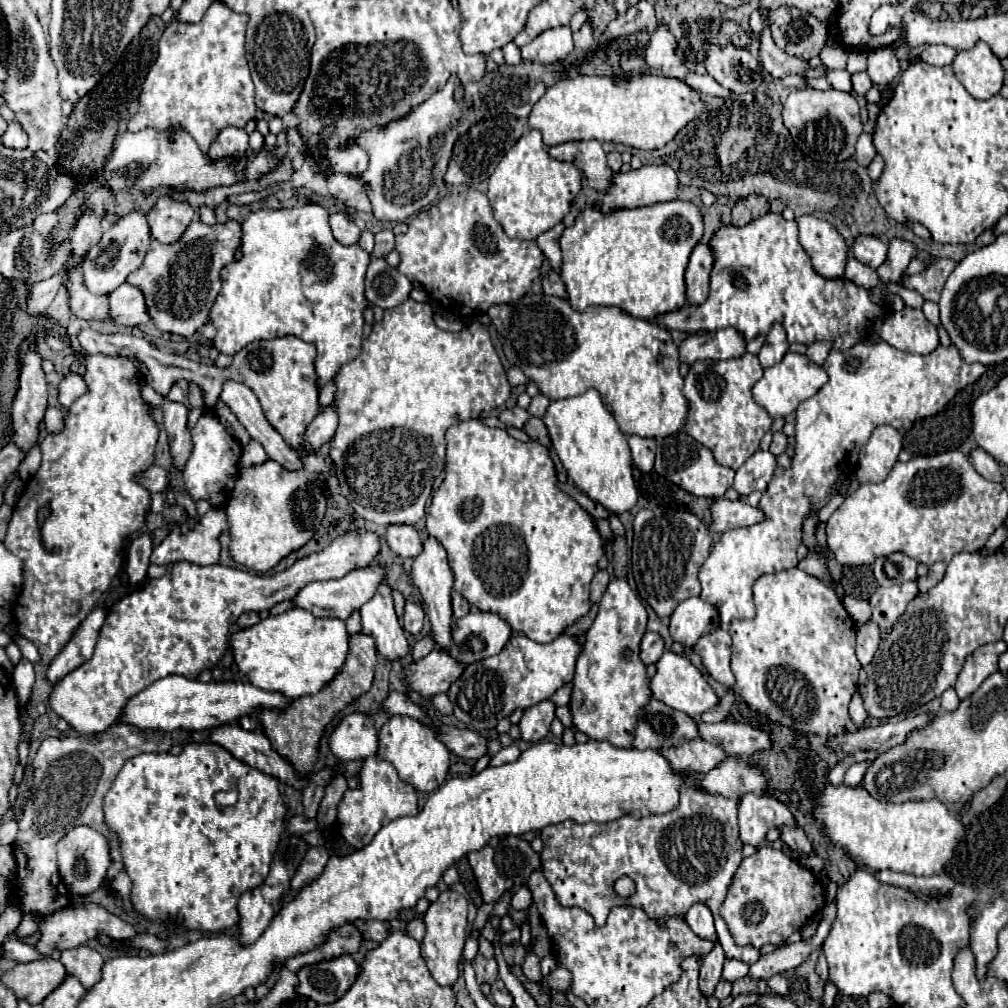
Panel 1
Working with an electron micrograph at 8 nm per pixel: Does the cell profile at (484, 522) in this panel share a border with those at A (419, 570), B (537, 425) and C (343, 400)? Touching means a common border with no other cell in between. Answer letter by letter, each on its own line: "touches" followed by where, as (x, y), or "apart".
A: touches (446, 557)
B: touches (541, 442)
C: touches (444, 437)

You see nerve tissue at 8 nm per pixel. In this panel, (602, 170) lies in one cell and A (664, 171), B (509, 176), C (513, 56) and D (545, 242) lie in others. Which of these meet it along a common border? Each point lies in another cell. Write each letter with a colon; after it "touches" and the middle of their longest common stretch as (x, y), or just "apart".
A: touches (611, 185)
B: touches (564, 161)
C: apart
D: apart

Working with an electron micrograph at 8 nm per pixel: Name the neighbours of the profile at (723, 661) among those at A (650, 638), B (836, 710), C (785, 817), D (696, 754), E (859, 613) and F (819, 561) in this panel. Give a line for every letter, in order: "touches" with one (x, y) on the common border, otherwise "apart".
A: apart
B: touches (730, 658)
C: apart
D: apart
E: apart
F: apart

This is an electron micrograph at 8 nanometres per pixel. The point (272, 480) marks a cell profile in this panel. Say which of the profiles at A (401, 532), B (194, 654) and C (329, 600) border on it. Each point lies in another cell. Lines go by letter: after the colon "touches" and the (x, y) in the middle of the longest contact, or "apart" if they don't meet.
A: apart
B: touches (252, 570)
C: apart

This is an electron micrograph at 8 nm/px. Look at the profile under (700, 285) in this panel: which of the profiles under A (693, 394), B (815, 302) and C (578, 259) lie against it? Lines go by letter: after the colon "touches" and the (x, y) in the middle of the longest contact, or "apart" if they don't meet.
A: apart
B: touches (708, 277)
C: touches (684, 273)

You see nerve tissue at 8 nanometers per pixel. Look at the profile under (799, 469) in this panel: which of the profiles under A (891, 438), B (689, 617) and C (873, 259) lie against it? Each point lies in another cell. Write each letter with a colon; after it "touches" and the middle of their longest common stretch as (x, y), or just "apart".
A: touches (869, 438)
B: touches (715, 607)
C: apart

